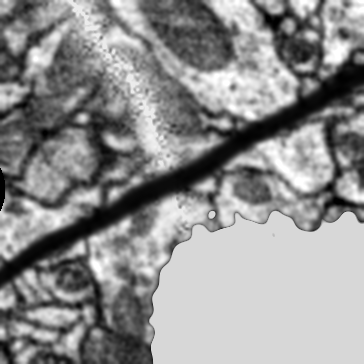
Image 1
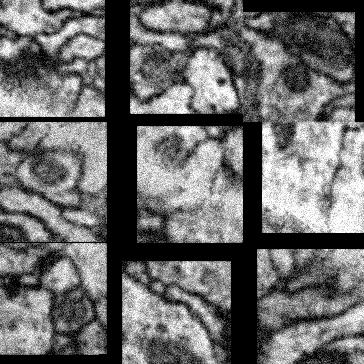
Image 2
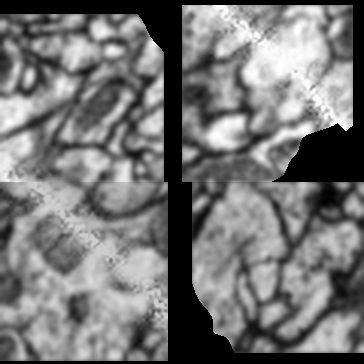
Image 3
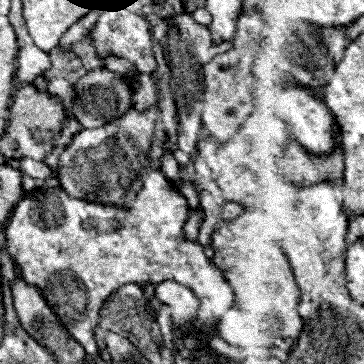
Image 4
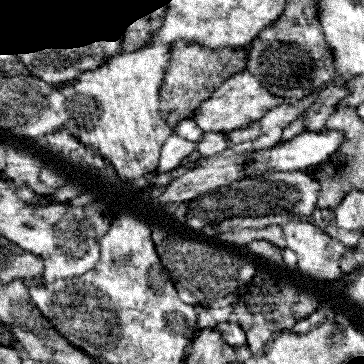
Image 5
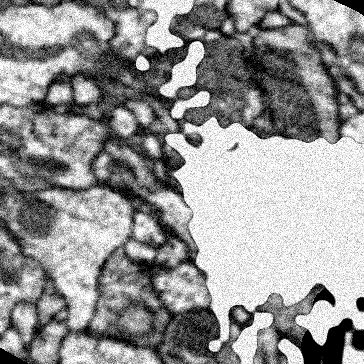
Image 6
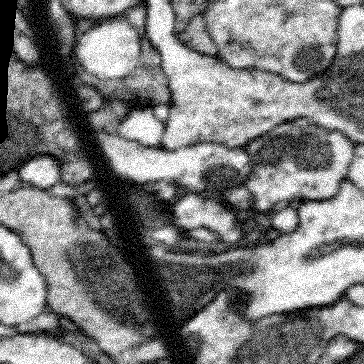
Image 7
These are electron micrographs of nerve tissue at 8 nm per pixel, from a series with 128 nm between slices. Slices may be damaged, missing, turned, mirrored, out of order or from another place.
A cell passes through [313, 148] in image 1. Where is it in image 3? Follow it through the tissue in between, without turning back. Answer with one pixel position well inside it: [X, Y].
[9, 152]

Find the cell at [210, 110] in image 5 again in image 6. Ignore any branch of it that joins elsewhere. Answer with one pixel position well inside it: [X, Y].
[184, 287]

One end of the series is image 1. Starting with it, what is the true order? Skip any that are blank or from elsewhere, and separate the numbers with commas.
1, 2, 3, 4, 5, 6, 7

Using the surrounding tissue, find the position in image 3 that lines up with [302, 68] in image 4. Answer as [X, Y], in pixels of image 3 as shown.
[338, 34]

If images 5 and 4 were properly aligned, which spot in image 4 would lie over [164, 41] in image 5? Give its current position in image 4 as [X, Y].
[359, 161]

